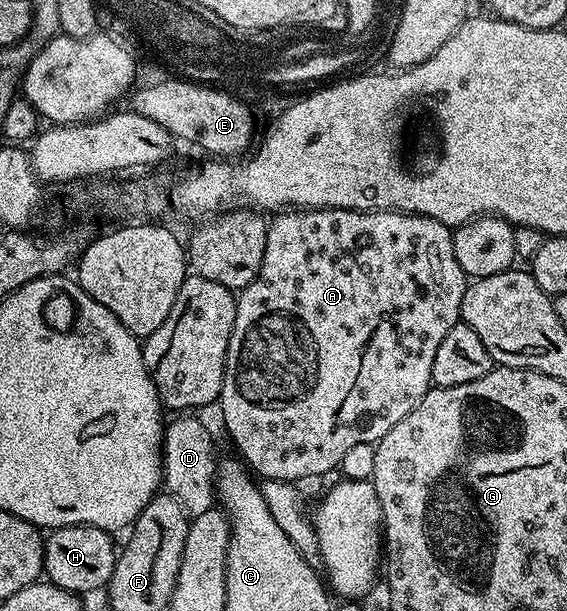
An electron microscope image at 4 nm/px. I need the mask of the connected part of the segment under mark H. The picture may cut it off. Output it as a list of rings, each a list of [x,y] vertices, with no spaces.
[[[74,525],[57,527],[49,535],[44,539],[43,574],[47,582],[77,593],[107,588],[118,554],[117,548],[112,548],[113,536],[109,532],[97,527]]]

